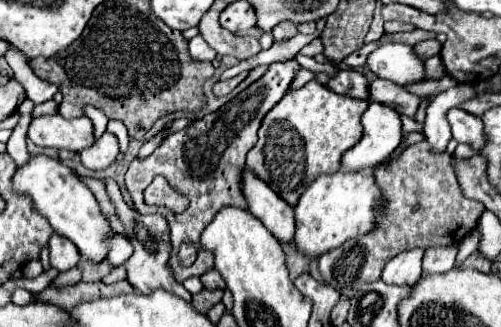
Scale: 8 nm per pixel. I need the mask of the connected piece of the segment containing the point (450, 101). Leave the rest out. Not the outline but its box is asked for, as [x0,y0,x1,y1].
[424,83,478,154]

